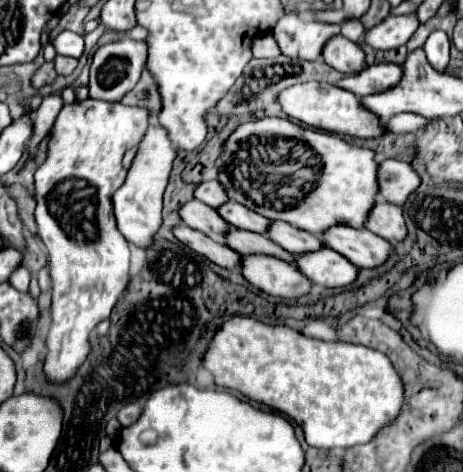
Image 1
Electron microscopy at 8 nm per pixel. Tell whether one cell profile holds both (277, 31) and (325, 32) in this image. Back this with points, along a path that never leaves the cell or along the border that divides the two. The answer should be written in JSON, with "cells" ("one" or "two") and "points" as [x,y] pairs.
{"cells":"one","points":[[288,24],[317,40]]}

